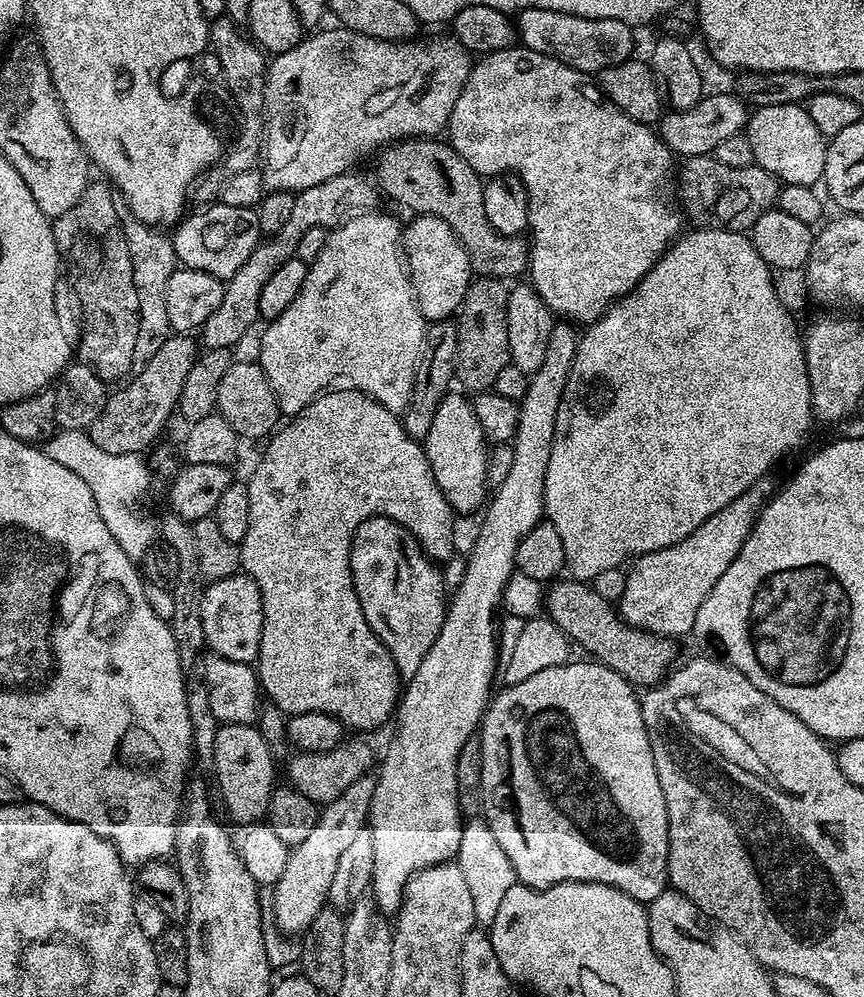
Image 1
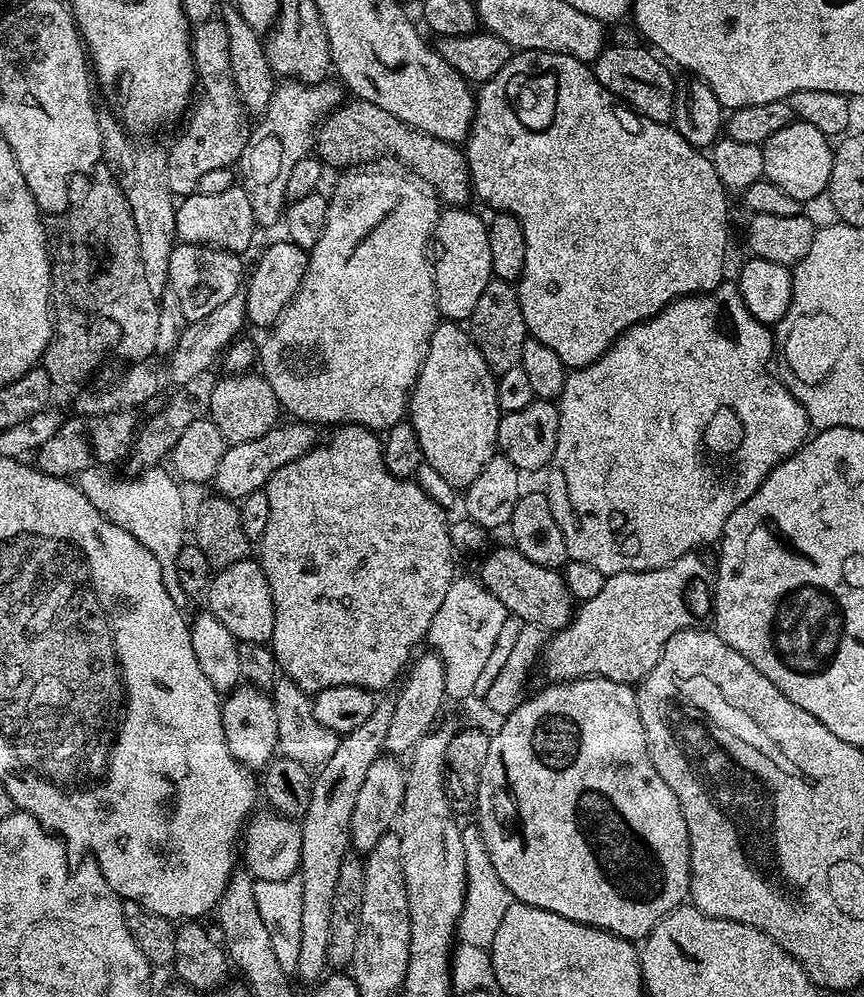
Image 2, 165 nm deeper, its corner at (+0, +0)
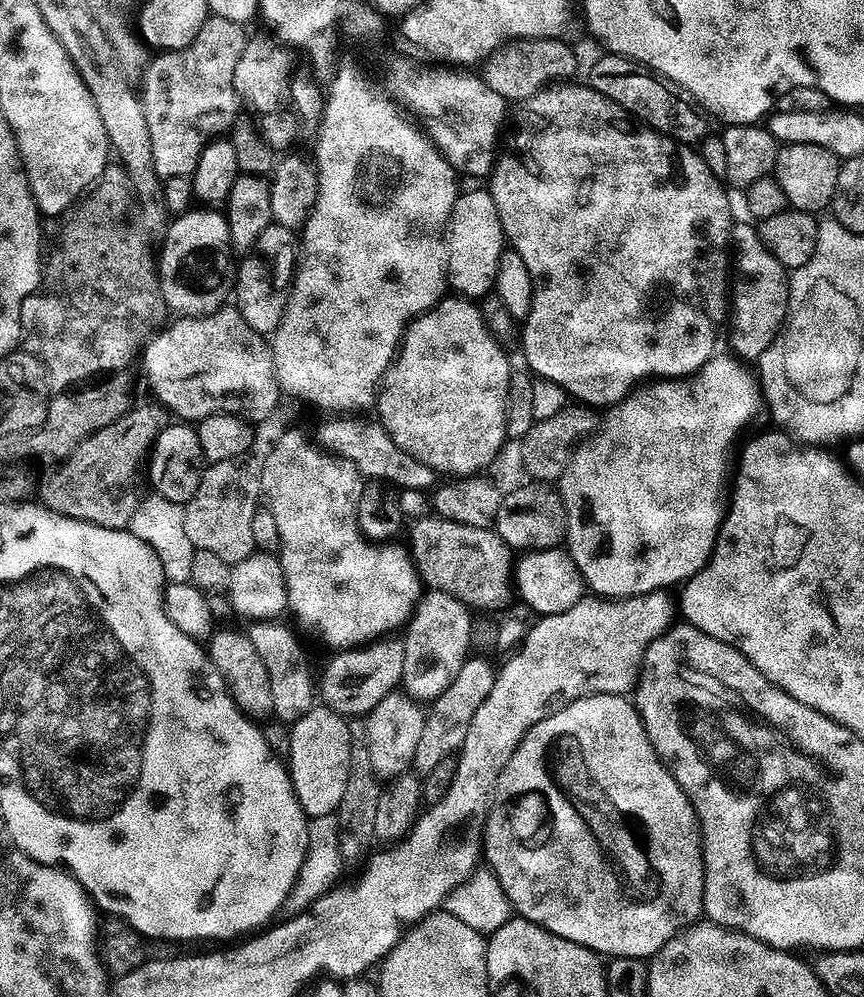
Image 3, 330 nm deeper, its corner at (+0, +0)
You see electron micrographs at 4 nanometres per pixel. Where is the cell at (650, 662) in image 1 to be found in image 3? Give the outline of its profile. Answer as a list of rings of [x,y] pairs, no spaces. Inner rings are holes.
[[[435,514],[416,520],[407,529],[410,543],[410,555],[419,573],[421,581],[429,589],[445,592],[467,604],[469,609],[485,608],[492,612],[495,608],[504,608],[514,598],[514,552],[496,532],[495,527],[466,526],[462,522],[447,520]]]

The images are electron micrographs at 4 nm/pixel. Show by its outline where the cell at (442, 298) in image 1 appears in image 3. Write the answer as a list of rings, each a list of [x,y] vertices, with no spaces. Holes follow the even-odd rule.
[[[487,187],[472,188],[469,192],[461,191],[456,197],[452,213],[448,219],[446,229],[446,247],[448,250],[448,282],[453,293],[459,294],[465,298],[483,298],[493,291],[496,282],[496,271],[498,270],[498,258],[504,253],[506,241],[504,239],[504,231],[502,230],[502,222],[498,218],[498,206],[494,206],[494,198],[489,194]]]

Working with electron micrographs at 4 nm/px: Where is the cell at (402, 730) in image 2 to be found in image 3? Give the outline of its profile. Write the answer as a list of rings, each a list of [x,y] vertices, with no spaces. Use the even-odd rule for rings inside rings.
[[[435,590],[427,591],[416,604],[411,620],[403,629],[404,678],[402,688],[417,702],[437,700],[446,686],[458,678],[465,660],[469,659],[468,647],[472,644],[472,616],[467,604]]]

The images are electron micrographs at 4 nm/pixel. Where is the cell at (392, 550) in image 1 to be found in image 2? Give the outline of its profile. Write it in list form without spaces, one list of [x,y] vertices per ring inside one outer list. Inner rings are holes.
[[[377,699],[370,718],[366,718],[362,726],[341,735],[338,750],[330,754],[325,764],[319,765],[312,781],[310,810],[306,810],[300,825],[302,848],[298,871],[302,882],[302,947],[298,953],[295,975],[304,980],[319,981],[326,972],[326,946],[330,942],[330,909],[334,903],[334,889],[338,883],[338,874],[342,870],[342,862],[350,854],[354,801],[358,798],[358,789],[361,788],[362,782],[366,782],[366,773],[370,771],[370,766],[374,766],[376,759],[384,752],[386,734],[390,731],[395,705],[395,699]]]

